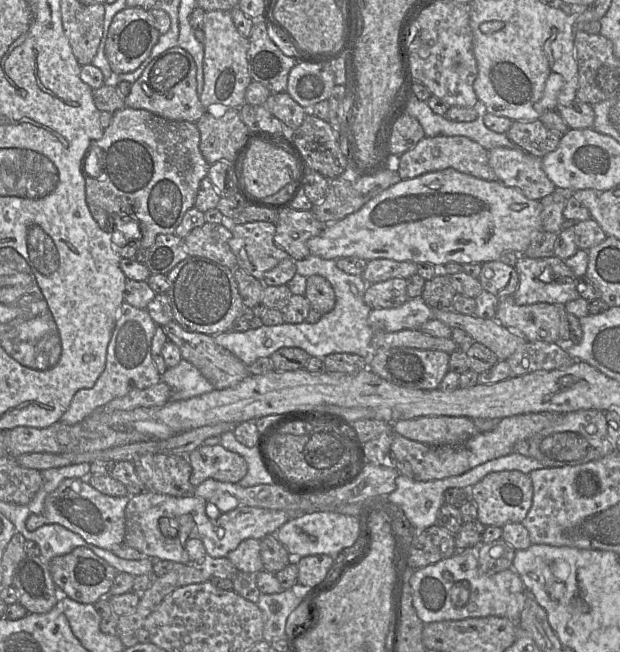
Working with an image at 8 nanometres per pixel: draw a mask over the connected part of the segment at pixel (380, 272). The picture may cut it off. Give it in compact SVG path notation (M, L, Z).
M386 258L368 260L362 278L374 284L392 278L408 279L417 274L417 264L411 261L396 261Z

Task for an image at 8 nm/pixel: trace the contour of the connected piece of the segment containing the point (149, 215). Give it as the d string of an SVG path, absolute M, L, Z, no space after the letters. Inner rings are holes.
M126 106L114 112L110 125L104 129L103 136L89 146L81 162L81 172L85 180L86 203L99 227L110 234L120 232L127 241L138 240L140 247L144 249L151 247L159 234L173 234L186 211L194 207L200 183L208 175L210 164L203 157L199 145L199 129L193 122L169 120L148 110L133 109Z

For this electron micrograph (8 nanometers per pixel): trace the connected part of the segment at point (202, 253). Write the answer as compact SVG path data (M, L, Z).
M224 221L206 222L194 228L183 240L189 256L204 257L233 270L238 265L228 243L231 238L230 223Z

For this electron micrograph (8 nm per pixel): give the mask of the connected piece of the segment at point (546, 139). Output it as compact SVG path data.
M540 119L513 121L506 136L527 153L543 158L554 151L563 134L548 129Z

